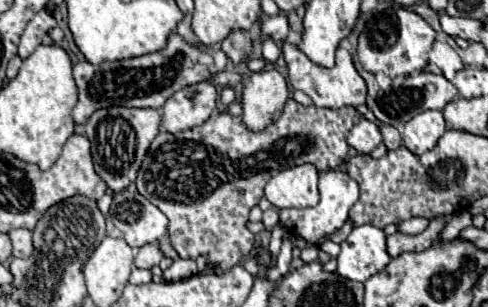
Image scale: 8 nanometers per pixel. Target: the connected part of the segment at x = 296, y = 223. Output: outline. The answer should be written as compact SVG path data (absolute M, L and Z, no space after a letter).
M322 171L320 173L320 201L316 207L308 209L280 209L280 225L286 227L292 235L304 237L308 243L316 243L320 237L326 237L338 231L348 219L350 207L358 201L358 185L342 171Z

